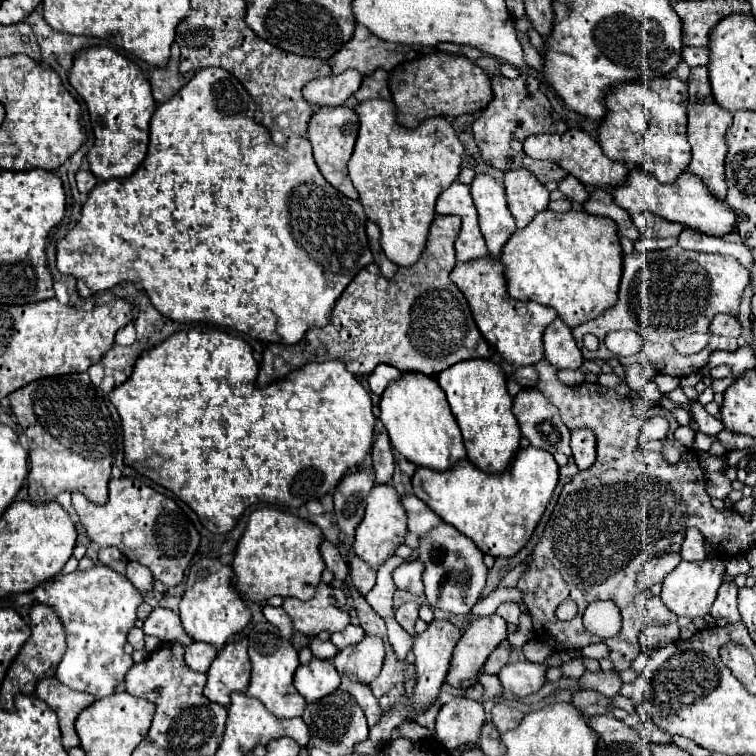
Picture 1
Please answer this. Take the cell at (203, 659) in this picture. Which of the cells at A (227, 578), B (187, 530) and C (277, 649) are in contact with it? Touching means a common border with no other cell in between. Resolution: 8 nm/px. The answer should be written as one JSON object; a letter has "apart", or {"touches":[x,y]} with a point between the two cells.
{"A":{"touches":[208,643]},"B":"apart","C":"apart"}

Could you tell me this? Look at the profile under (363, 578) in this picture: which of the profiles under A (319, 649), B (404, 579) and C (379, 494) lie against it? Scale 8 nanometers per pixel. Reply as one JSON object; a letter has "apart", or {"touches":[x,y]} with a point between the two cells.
{"A":"apart","B":"apart","C":{"touches":[364,561]}}

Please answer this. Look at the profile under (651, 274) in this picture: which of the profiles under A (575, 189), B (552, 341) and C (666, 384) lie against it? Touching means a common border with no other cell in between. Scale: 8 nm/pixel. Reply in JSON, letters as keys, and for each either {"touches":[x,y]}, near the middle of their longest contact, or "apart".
{"A":"apart","B":{"touches":[577,344]},"C":{"touches":[669,375]}}

